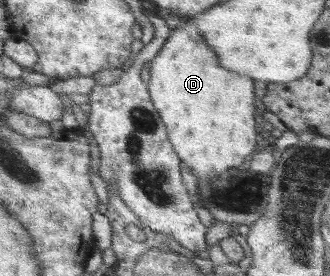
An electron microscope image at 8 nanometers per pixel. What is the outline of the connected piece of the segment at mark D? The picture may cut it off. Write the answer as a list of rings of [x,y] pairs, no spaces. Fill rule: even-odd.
[[[190,19],[188,23],[184,23],[181,26],[177,26],[175,29],[171,30],[170,35],[164,42],[160,51],[156,56],[150,61],[150,81],[148,84],[148,91],[150,99],[152,100],[153,106],[156,108],[158,115],[162,122],[166,125],[167,136],[174,148],[174,152],[179,156],[182,162],[185,162],[189,168],[192,168],[193,174],[198,178],[198,180],[212,180],[218,178],[224,172],[228,172],[231,169],[235,169],[239,165],[242,165],[246,156],[254,154],[257,142],[259,141],[258,133],[256,133],[256,120],[255,111],[257,109],[257,104],[255,104],[255,94],[254,94],[254,82],[250,76],[242,76],[242,74],[236,74],[236,72],[230,72],[222,66],[218,66],[218,60],[216,60],[216,53],[212,52],[210,46],[206,46],[206,41],[198,30],[198,27]]]

